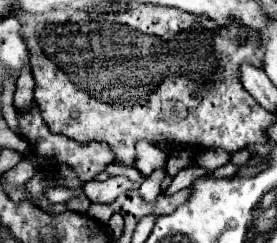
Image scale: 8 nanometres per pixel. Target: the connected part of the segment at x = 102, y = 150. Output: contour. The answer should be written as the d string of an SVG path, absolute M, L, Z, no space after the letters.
M32 104L32 106L34 106L34 108L32 108L30 112L18 114L18 118L20 118L20 130L22 130L22 136L30 142L32 150L34 150L36 154L40 154L40 156L46 156L46 166L48 166L48 168L56 168L58 164L68 164L68 166L72 166L72 168L76 170L76 174L80 176L82 182L88 182L88 180L92 180L96 174L100 174L106 164L114 162L114 156L112 156L108 144L104 144L104 142L88 142L86 145L81 145L76 142L76 140L64 136L64 134L52 134L52 132L48 130L46 122L42 120L42 116L40 116L36 104Z

